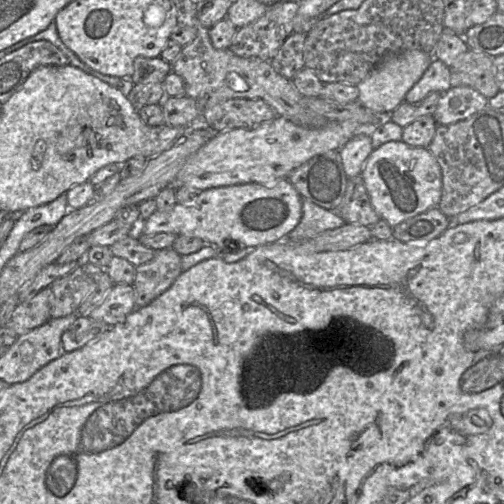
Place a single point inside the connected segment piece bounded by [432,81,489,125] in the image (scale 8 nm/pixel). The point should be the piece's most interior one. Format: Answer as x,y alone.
460,102

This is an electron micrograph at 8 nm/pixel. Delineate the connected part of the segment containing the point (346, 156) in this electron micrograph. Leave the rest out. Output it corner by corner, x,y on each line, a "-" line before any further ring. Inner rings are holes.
369,132
354,136
339,150
340,157
348,178
360,175
364,165
374,150

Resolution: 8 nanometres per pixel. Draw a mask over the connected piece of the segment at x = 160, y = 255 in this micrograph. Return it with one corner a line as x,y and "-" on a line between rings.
172,248
154,250
153,259
136,267
133,287
136,308
150,304
182,273
181,255

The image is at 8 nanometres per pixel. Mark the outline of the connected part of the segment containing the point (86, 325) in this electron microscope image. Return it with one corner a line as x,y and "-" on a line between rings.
80,316
63,333
62,346
65,352
72,352
92,342
94,339
107,332
111,326
92,320
89,317

